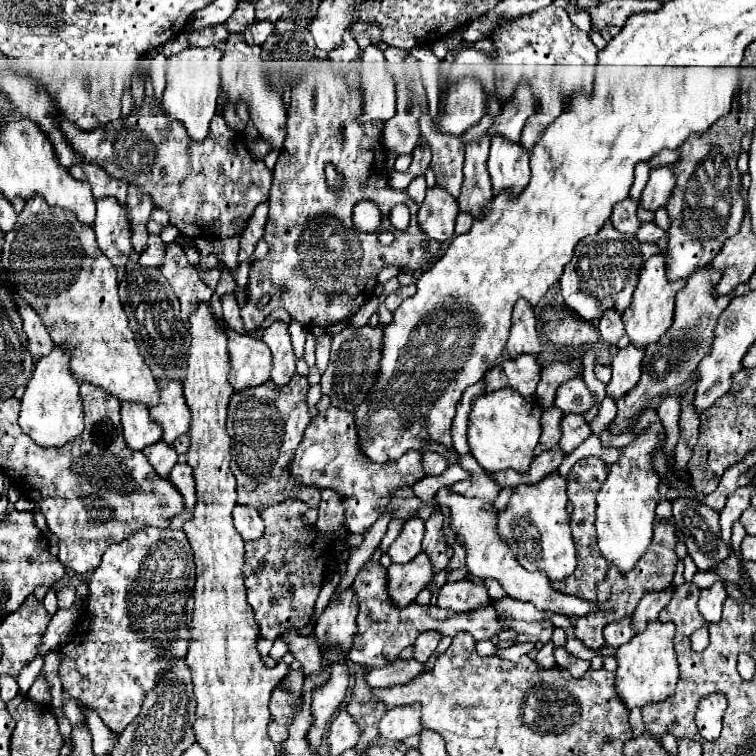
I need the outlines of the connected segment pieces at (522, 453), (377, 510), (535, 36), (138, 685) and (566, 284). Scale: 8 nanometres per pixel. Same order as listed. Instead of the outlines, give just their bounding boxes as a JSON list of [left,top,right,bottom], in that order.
[[467,389,543,473],[287,407,425,533],[489,7,597,149],[59,527,195,733],[559,221,643,321]]

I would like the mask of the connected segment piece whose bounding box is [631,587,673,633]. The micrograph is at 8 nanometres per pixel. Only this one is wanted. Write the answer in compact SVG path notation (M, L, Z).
M673 587L657 593L647 593L641 599L635 613L631 615L631 627L635 629L635 633L641 633L649 621L657 621L657 615L663 609L663 605L667 605L667 601L671 599L671 593L673 593Z

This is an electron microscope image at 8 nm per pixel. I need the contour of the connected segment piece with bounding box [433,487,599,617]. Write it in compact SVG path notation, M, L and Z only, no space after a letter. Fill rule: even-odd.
M443 487L435 493L433 497L439 505L449 507L449 525L451 531L455 533L457 539L463 541L463 549L467 553L465 559L465 567L471 575L481 577L481 579L497 579L505 591L519 601L529 601L533 603L539 611L551 611L551 613L563 613L567 617L585 617L587 613L595 613L599 611L599 605L595 605L595 601L583 601L575 595L567 595L561 591L555 591L549 577L543 571L527 571L523 569L513 553L511 547L507 545L507 541L503 541L499 529L497 529L497 509L489 503L485 503L483 499L475 499L475 497L465 497L461 493L453 493L451 487Z

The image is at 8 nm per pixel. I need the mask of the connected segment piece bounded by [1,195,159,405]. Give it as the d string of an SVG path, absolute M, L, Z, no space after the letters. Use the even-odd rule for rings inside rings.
M35 195L25 203L15 227L5 235L1 265L15 289L19 289L19 295L39 313L55 345L73 351L71 371L79 381L99 385L119 401L139 401L145 405L155 405L155 401L159 401L157 381L137 349L135 335L127 325L127 317L119 301L115 267L107 257L103 257L89 225L79 223L67 209L49 207L43 197Z

